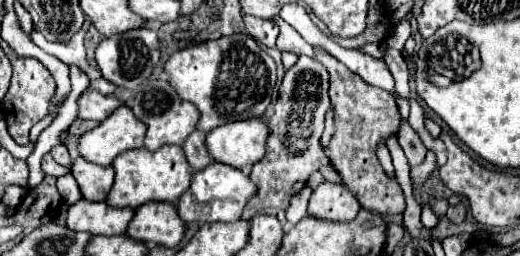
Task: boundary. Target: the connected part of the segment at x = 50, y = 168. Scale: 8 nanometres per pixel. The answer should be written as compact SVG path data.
M46 153L46 155L42 157L42 171L44 171L44 175L62 177L62 175L68 175L68 173L70 173L70 167L64 167L64 165L56 163L56 161L52 159L52 155Z

